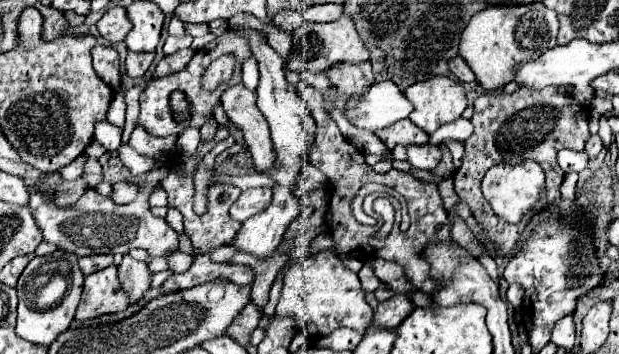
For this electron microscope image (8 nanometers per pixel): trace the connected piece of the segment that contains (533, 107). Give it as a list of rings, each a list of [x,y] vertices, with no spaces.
[[[548,86],[542,90],[528,90],[520,88],[512,94],[502,90],[486,92],[476,98],[474,102],[474,116],[472,126],[474,134],[464,142],[466,152],[462,158],[462,166],[454,174],[454,190],[462,202],[468,204],[476,222],[482,226],[482,236],[488,244],[496,248],[500,256],[508,256],[514,252],[516,242],[522,236],[526,224],[504,224],[500,226],[500,218],[494,214],[490,204],[480,192],[480,182],[486,170],[500,162],[522,162],[522,160],[536,160],[546,172],[546,208],[560,198],[560,184],[564,180],[564,172],[558,166],[556,152],[562,148],[570,150],[584,150],[586,140],[590,138],[588,132],[588,108],[578,104],[572,96],[562,96],[558,88]]]

